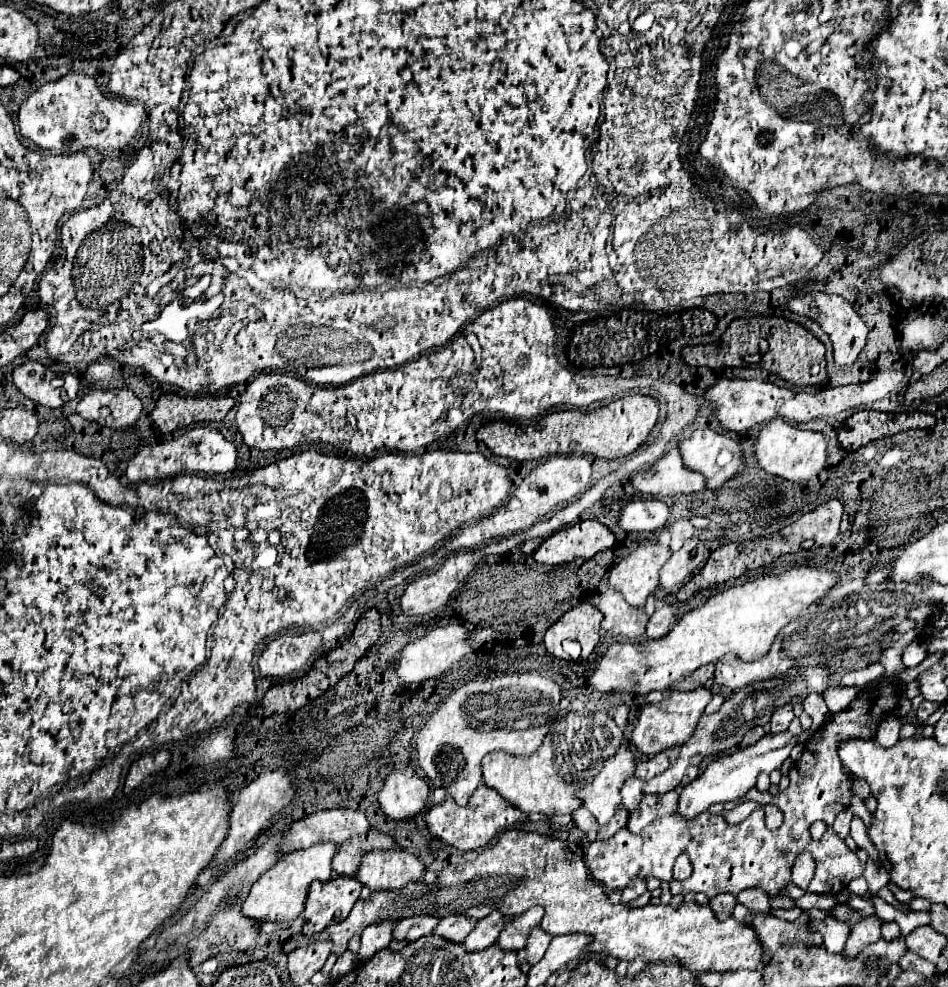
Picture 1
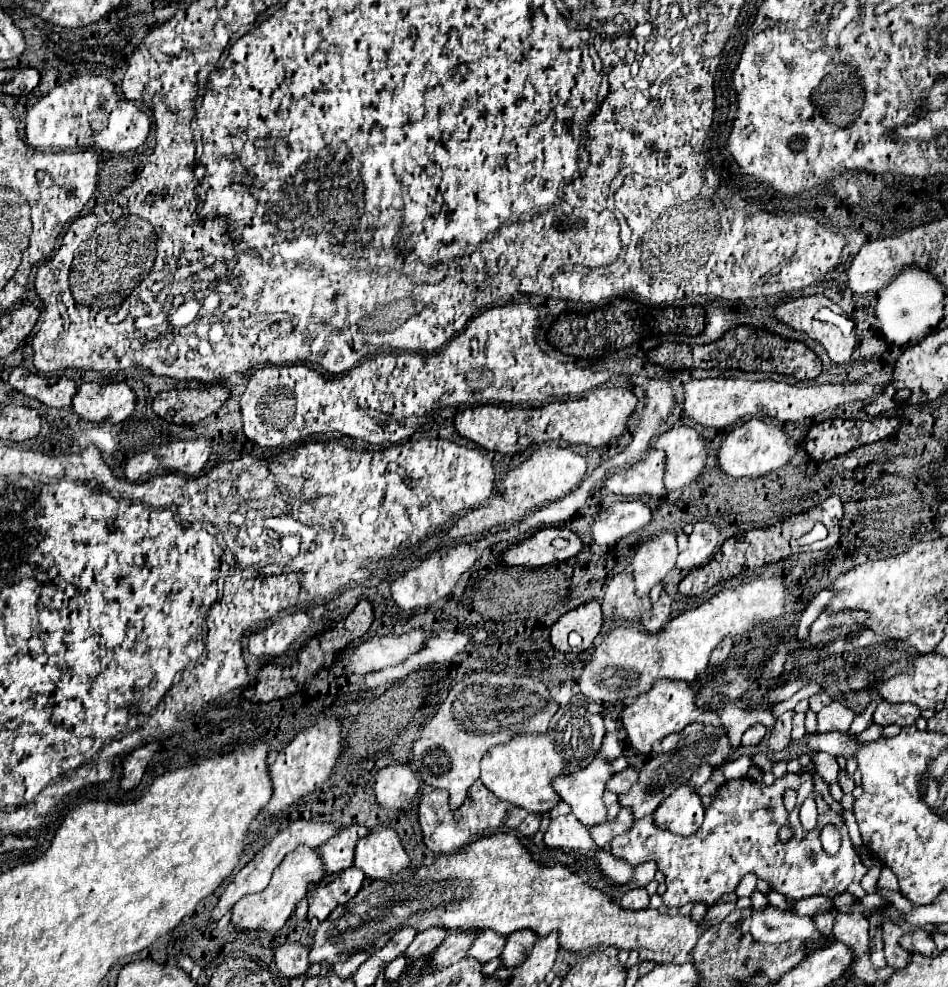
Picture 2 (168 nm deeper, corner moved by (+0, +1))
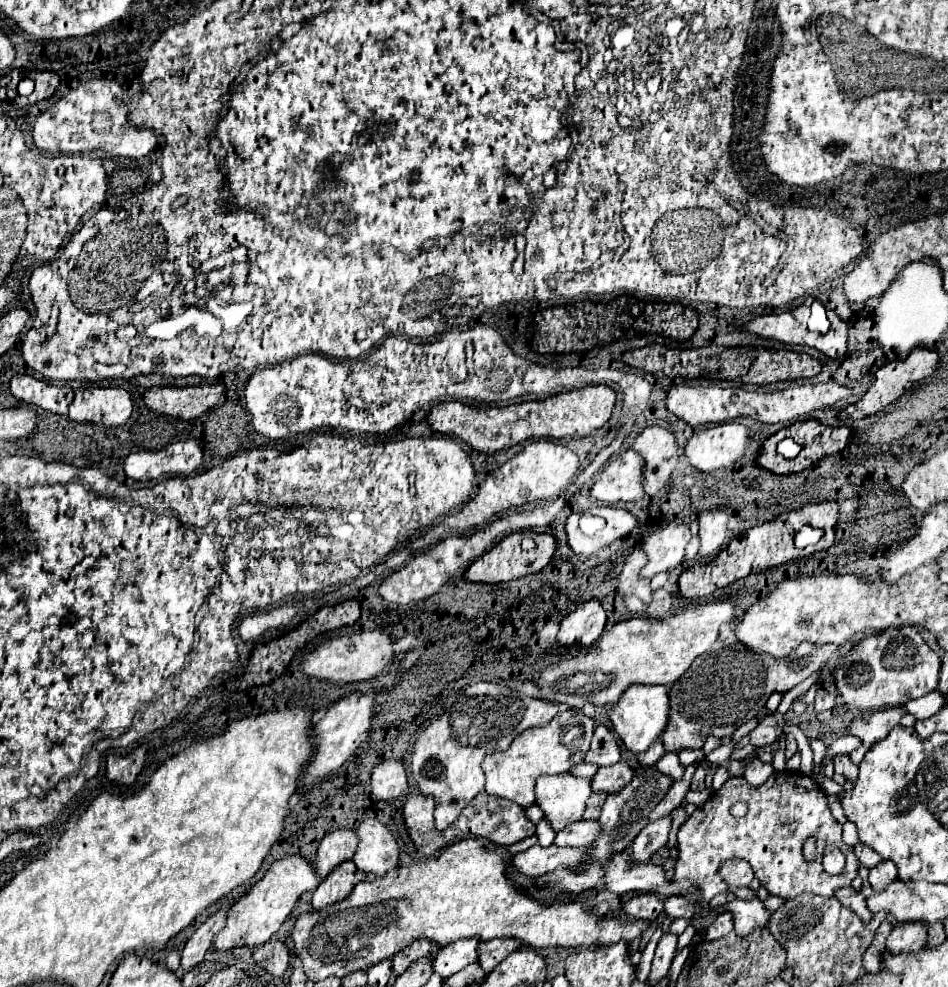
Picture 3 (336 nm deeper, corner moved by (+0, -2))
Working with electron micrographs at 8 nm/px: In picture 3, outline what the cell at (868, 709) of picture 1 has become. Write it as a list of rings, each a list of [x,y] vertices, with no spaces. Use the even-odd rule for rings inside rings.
[[[775,772],[761,786],[749,786],[745,778],[729,778],[703,806],[699,806],[687,822],[677,832],[679,858],[675,864],[673,882],[689,880],[697,886],[693,894],[673,894],[665,900],[665,914],[671,918],[691,920],[699,910],[703,910],[713,896],[727,890],[727,884],[717,874],[721,860],[743,858],[751,864],[755,878],[773,896],[797,898],[803,892],[819,894],[831,898],[835,890],[851,886],[859,876],[859,860],[853,850],[841,840],[841,824],[833,818],[827,806],[827,794],[819,788],[815,778],[805,774]],[[735,802],[747,802],[749,812],[743,818],[733,818],[729,814]],[[805,838],[817,838],[817,856],[813,862],[805,862],[801,856],[801,846]],[[833,844],[845,854],[845,868],[841,874],[833,876],[823,870],[823,852]]]

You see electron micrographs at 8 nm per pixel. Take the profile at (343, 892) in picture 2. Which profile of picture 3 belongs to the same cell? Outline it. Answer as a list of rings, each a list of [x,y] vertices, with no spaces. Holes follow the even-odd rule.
[[[351,860],[341,862],[341,866],[337,866],[313,892],[313,902],[311,902],[313,910],[321,912],[327,906],[333,906],[335,902],[345,900],[353,892],[355,884],[363,880],[367,880],[367,874],[359,872]]]

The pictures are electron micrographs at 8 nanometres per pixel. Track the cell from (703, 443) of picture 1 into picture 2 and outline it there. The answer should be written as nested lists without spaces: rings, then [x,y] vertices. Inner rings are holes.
[[[673,425],[651,445],[665,451],[665,489],[679,491],[693,483],[701,473],[707,459],[701,435],[687,425]]]

